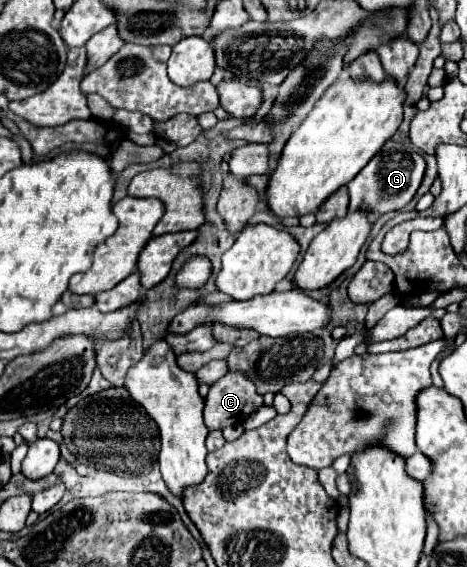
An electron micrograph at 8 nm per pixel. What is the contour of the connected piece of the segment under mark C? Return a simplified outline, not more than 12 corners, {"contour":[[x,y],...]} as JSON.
{"contour":[[231,371],[205,397],[213,431],[243,423],[263,399]]}

